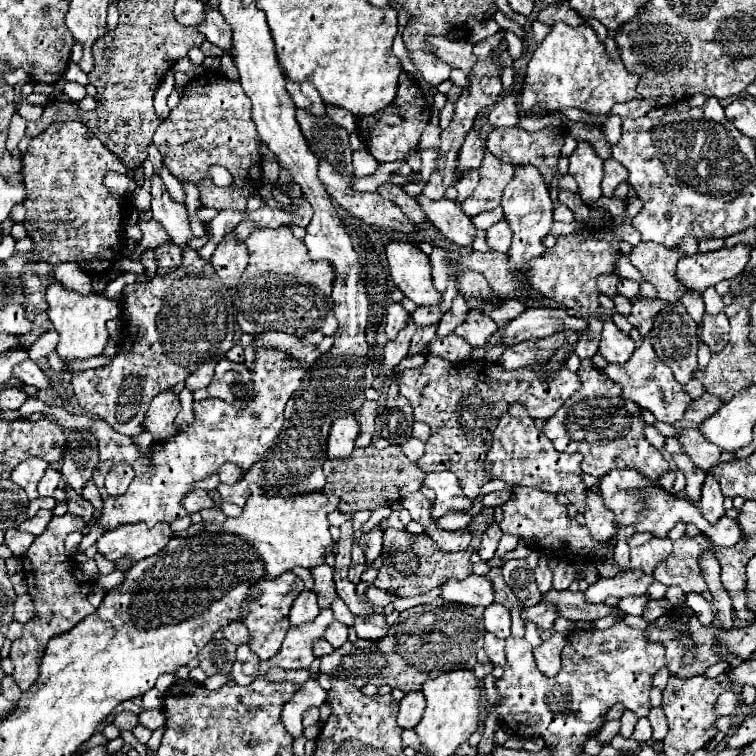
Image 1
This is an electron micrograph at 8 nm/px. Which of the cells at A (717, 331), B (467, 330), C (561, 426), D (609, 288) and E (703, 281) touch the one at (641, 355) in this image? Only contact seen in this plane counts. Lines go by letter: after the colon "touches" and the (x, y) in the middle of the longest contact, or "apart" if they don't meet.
A: apart
B: apart
C: touches (622, 389)
D: apart
E: apart

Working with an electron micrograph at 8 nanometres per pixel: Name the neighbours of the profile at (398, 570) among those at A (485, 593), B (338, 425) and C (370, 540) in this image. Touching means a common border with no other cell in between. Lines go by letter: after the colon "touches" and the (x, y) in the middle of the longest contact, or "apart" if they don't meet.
A: touches (455, 579)
B: apart
C: touches (382, 542)

